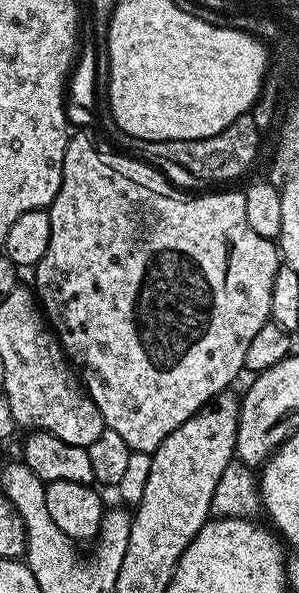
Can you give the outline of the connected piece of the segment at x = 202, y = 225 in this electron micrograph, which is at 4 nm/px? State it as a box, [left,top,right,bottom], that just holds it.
[33,133,281,456]

